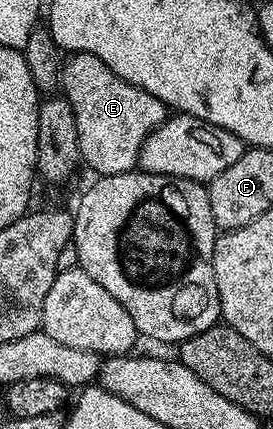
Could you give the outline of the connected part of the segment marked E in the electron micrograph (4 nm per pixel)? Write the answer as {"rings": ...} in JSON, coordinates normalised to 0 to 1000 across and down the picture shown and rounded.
{"rings":[[[278,121],[242,133],[223,159],[223,214],[242,224],[253,247],[267,247],[267,266],[282,280],[293,375],[308,385],[322,382],[363,410],[484,399],[509,378],[509,343],[557,303],[597,291],[619,268],[612,245],[560,228],[546,210],[487,200],[465,186],[414,172],[414,163],[399,163],[399,154],[370,145],[370,135],[322,121]]]}

